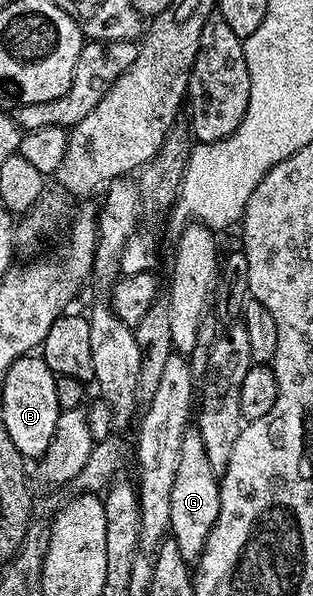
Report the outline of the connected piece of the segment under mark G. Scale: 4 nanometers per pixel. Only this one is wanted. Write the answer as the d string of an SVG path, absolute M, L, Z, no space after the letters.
M196 430L186 431L183 446L179 450L179 471L175 474L175 486L171 486L171 522L169 530L179 554L190 566L196 565L207 546L207 538L219 518L221 485L219 478L211 470L207 460L207 450L203 448L203 438Z

